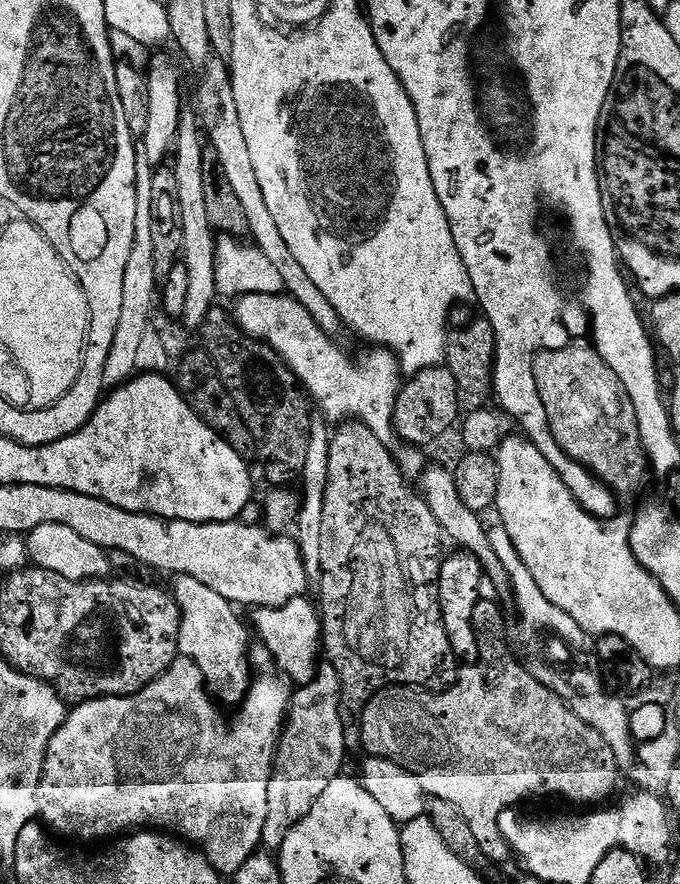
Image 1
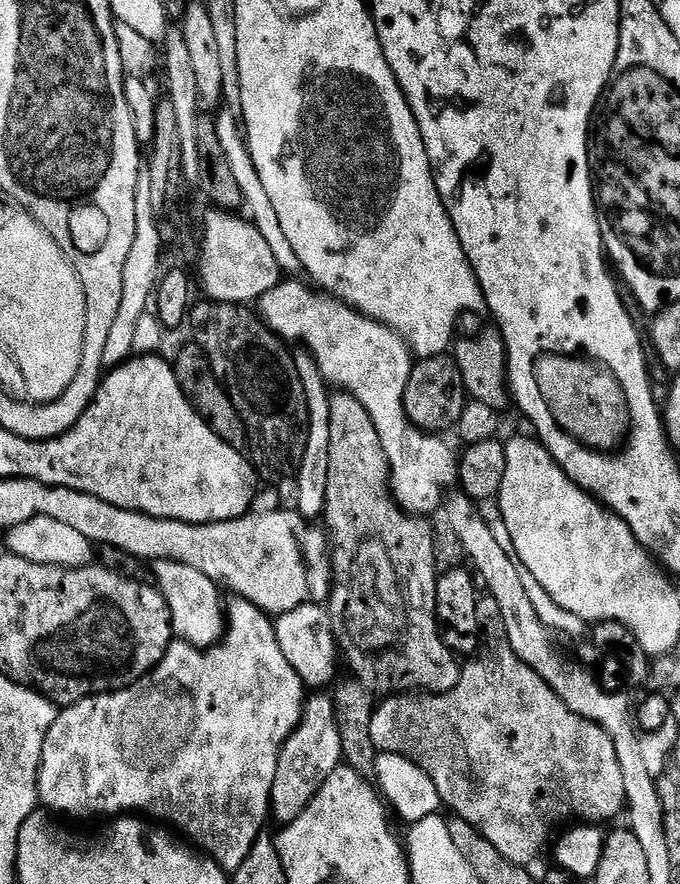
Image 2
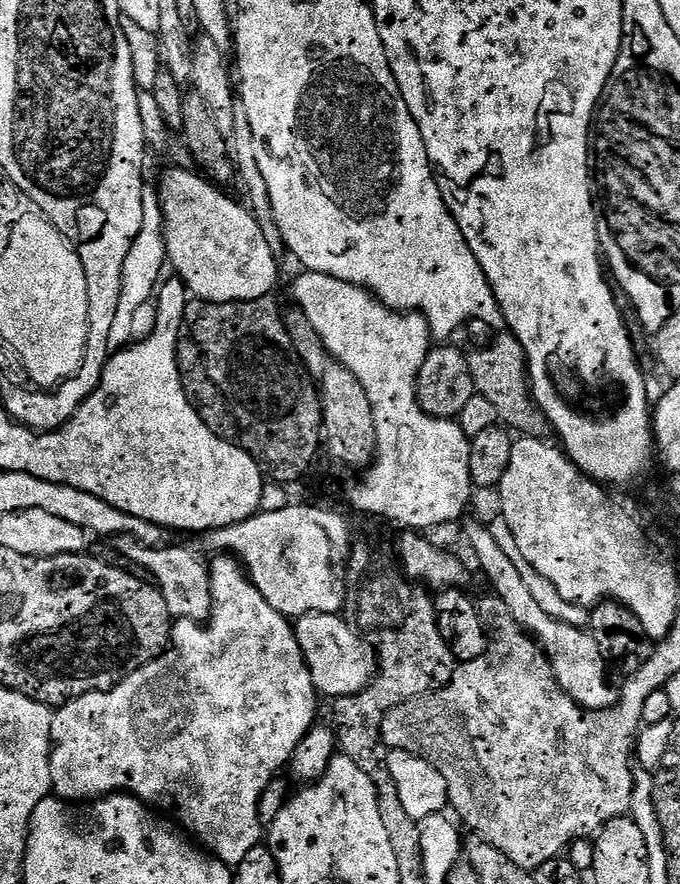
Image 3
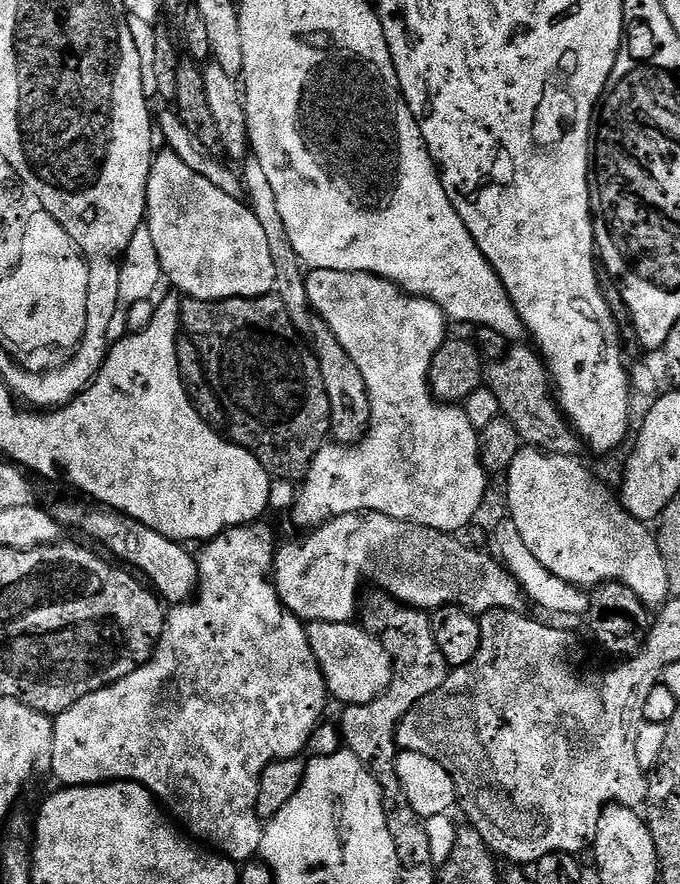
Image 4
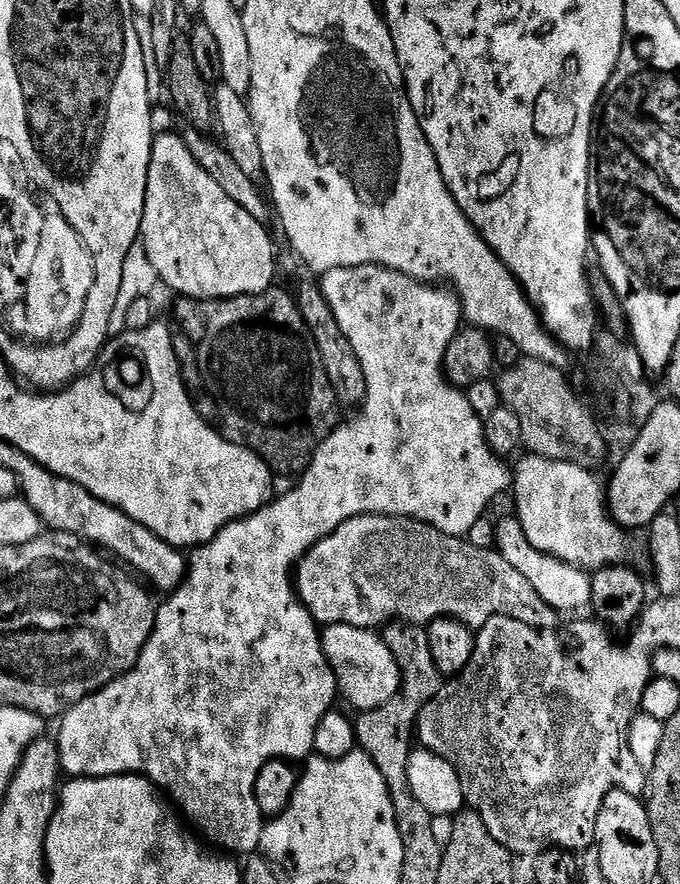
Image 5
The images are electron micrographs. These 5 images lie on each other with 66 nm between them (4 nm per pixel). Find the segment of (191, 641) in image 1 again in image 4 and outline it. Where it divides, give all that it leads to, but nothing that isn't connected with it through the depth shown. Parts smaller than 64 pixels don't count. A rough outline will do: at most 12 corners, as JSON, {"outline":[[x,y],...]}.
{"outline":[[60,504],[81,528],[131,566],[169,605],[187,604],[197,557],[140,520],[103,506]]}

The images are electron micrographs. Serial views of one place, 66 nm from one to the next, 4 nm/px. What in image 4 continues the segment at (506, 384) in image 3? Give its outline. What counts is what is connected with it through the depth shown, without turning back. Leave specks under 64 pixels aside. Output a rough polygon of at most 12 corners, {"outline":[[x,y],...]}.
{"outline":[[509,347],[486,386],[525,445],[576,456],[535,347]]}

